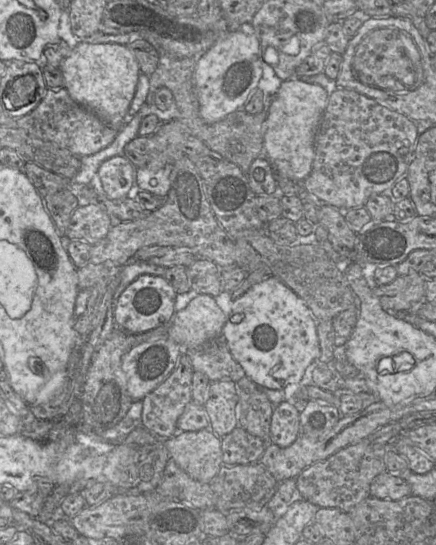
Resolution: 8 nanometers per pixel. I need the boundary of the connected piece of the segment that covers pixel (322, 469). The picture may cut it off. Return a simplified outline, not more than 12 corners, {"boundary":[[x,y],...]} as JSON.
{"boundary":[[369,440],[304,469],[297,496],[349,513],[387,471]]}

